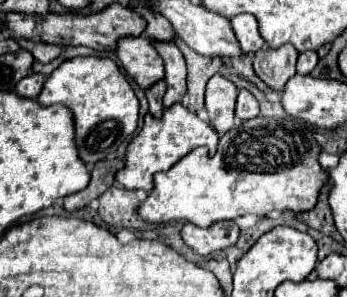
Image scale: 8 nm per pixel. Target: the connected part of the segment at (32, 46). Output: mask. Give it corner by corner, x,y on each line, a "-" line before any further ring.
19,40
19,44
27,48
39,62
51,62
63,52
63,48
57,44
41,44
41,42
29,42
29,40

